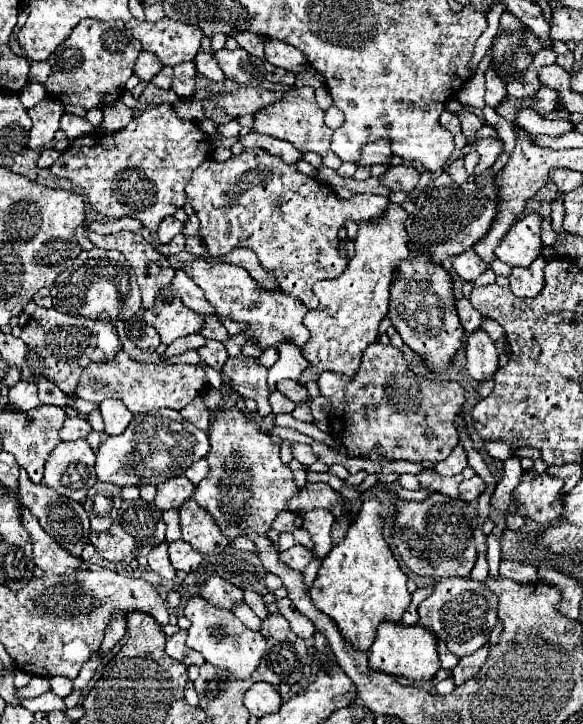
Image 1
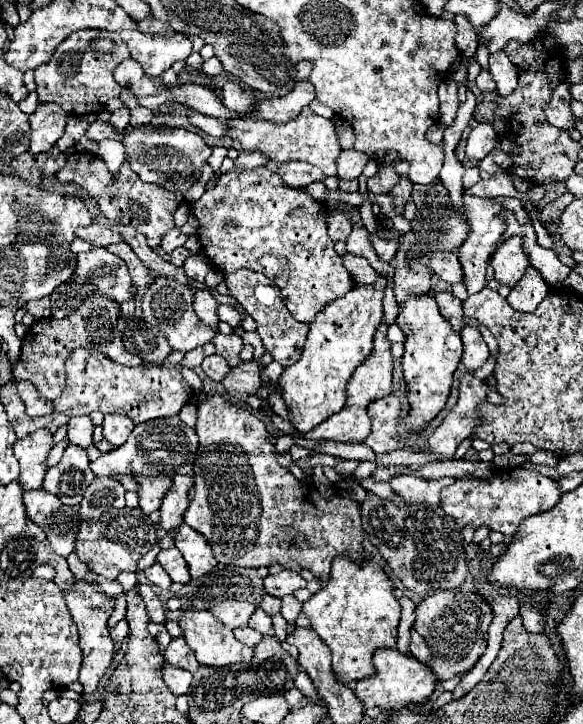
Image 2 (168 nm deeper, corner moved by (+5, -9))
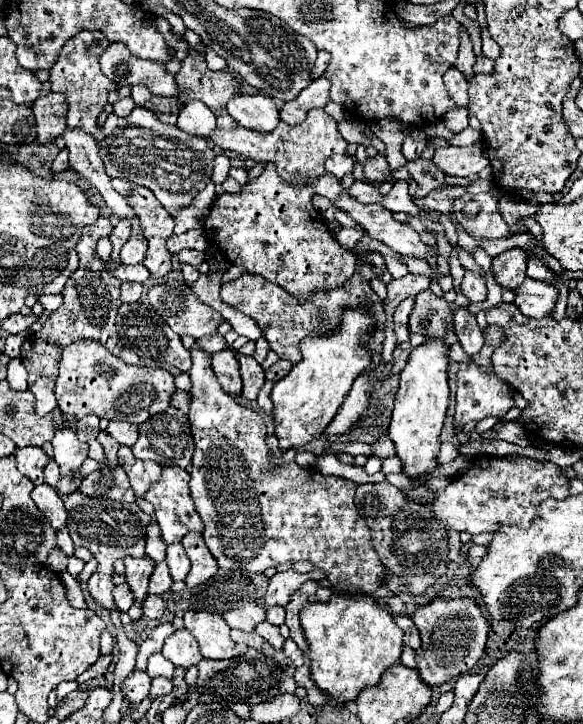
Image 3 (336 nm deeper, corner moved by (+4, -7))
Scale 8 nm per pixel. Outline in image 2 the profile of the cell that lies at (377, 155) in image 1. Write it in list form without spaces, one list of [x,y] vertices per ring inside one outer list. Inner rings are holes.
[[[354,149],[342,151],[336,159],[338,177],[340,179],[358,179],[368,161],[370,161],[370,157],[366,153],[360,153],[360,151],[354,151]]]

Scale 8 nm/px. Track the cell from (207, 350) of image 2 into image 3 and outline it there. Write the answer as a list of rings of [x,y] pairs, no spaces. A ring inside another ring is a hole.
[[[219,333],[201,337],[197,343],[199,343],[199,347],[201,347],[203,351],[207,351],[207,353],[211,353],[211,355],[217,353],[217,351],[221,351],[221,349],[227,349],[227,343],[225,343],[223,335],[219,335]]]

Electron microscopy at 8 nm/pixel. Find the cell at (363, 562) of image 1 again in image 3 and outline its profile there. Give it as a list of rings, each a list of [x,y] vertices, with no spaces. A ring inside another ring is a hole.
[[[333,595],[331,601],[327,603],[311,603],[309,607],[305,607],[305,611],[301,611],[301,627],[305,641],[309,645],[307,663],[309,663],[311,679],[321,691],[325,691],[337,703],[355,701],[361,689],[375,687],[383,677],[383,673],[395,663],[399,663],[403,651],[403,631],[395,625],[389,607],[377,605],[367,595],[351,595],[351,597]]]

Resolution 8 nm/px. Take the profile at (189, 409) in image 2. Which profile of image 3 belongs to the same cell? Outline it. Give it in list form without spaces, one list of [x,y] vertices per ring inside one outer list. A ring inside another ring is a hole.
[[[177,389],[177,391],[173,393],[173,397],[171,397],[171,405],[187,413],[187,411],[189,411],[189,399],[187,399],[187,391]]]

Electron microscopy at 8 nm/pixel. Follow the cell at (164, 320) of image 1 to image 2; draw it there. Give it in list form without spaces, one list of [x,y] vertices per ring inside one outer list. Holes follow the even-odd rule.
[[[156,279],[144,293],[142,297],[142,317],[146,323],[154,325],[170,343],[170,347],[174,351],[192,351],[208,341],[212,341],[212,337],[216,335],[214,329],[208,329],[208,325],[200,323],[194,309],[192,309],[192,297],[194,293],[188,293],[188,289],[184,289],[184,285],[176,285],[174,281],[168,279]]]

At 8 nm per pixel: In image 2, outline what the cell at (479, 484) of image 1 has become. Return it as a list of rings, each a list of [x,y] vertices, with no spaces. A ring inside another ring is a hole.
[[[512,467],[512,469],[496,471],[488,481],[456,479],[450,487],[442,489],[440,507],[444,509],[444,513],[456,517],[456,523],[460,527],[464,527],[466,523],[472,523],[474,527],[488,525],[494,531],[500,531],[506,537],[512,537],[520,529],[520,523],[526,517],[552,509],[560,497],[562,497],[562,491],[558,489],[554,479],[538,471]]]

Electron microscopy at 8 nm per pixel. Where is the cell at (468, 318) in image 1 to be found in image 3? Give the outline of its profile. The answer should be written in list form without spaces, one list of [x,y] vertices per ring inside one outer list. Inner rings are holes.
[[[429,289],[415,297],[413,311],[409,315],[409,331],[425,337],[445,337],[443,321],[451,315],[451,307],[445,299],[433,295]]]

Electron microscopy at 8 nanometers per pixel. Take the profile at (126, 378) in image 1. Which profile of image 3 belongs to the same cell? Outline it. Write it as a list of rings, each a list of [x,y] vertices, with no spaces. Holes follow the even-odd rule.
[[[79,339],[65,347],[59,361],[59,377],[55,387],[59,409],[65,415],[73,415],[77,419],[97,415],[137,425],[145,423],[151,415],[165,411],[171,405],[173,391],[175,383],[171,373],[163,369],[129,365],[93,339]]]

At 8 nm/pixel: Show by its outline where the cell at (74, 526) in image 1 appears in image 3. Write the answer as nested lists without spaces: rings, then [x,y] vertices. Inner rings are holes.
[[[47,483],[37,485],[33,489],[33,501],[45,513],[45,517],[49,519],[49,523],[51,523],[53,529],[65,527],[67,511],[63,507],[63,499],[57,495],[57,491],[51,485],[47,485]]]

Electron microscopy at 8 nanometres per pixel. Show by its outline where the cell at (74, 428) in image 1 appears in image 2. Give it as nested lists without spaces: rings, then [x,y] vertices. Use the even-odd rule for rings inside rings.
[[[64,439],[64,441],[60,441],[60,443],[56,443],[56,445],[52,447],[52,451],[50,451],[50,455],[48,455],[48,467],[56,465],[56,463],[62,459],[62,453],[64,453],[66,447],[68,447],[68,439]]]

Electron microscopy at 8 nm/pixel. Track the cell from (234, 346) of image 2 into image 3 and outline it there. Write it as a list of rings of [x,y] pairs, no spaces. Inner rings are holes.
[[[237,353],[239,365],[241,365],[241,379],[243,379],[243,397],[245,399],[257,399],[259,389],[265,383],[265,371],[253,357],[245,357]]]

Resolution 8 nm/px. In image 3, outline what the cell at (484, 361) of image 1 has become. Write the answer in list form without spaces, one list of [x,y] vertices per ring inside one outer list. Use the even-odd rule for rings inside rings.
[[[467,307],[455,309],[453,329],[467,355],[475,355],[483,347],[483,331],[479,329],[475,317],[469,313]]]

